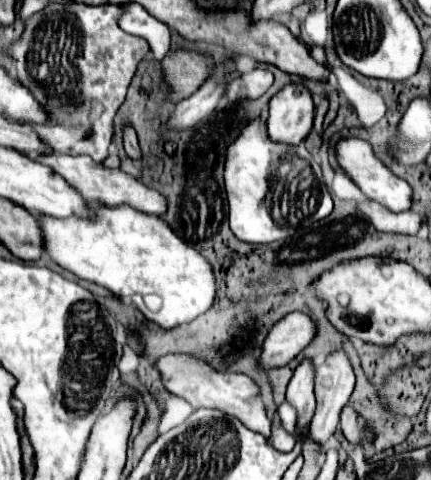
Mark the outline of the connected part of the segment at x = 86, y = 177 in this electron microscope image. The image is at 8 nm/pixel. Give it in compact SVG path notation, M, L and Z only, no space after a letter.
M37 155L39 163L51 167L53 171L57 171L77 193L81 193L85 199L97 199L109 207L115 207L115 205L131 205L133 209L137 211L145 211L145 213L151 213L151 215L163 215L165 213L165 197L159 195L157 191L145 187L139 179L123 173L121 169L107 169L105 165L97 165L93 159L89 159L89 155L79 155L79 157L73 157L73 155Z

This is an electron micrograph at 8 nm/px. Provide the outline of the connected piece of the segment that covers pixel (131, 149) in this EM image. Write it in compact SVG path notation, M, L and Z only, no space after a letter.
M129 123L123 125L123 147L125 147L125 153L131 159L135 159L135 161L141 159L141 149L137 145L137 135L135 135L135 131L133 131L133 127Z

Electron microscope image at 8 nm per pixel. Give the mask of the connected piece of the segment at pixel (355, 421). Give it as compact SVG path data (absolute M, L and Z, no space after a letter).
M343 407L341 419L339 419L339 429L343 431L345 439L347 441L353 441L353 443L361 443L361 441L373 437L367 429L363 429L359 425L359 417L357 417L357 413L351 411L351 407Z

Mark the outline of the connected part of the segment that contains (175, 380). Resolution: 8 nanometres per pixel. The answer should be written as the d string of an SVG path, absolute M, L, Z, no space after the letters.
M167 353L155 359L155 367L161 373L161 381L169 393L175 393L191 403L193 409L219 409L227 415L237 417L243 425L247 425L253 431L263 433L269 437L271 433L271 419L265 415L263 401L259 387L245 375L239 373L227 373L227 371L217 371L211 365L207 365L203 359L197 359L193 355L185 353Z

